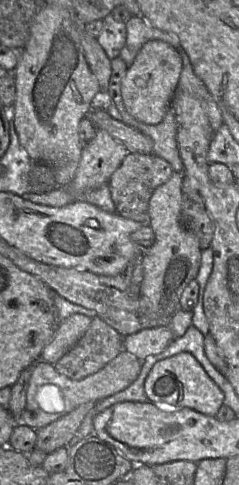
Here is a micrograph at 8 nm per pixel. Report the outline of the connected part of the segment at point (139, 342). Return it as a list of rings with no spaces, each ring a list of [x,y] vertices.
[[[170,326],[145,328],[124,336],[122,347],[138,359],[144,360],[149,355],[162,352],[174,338]]]

